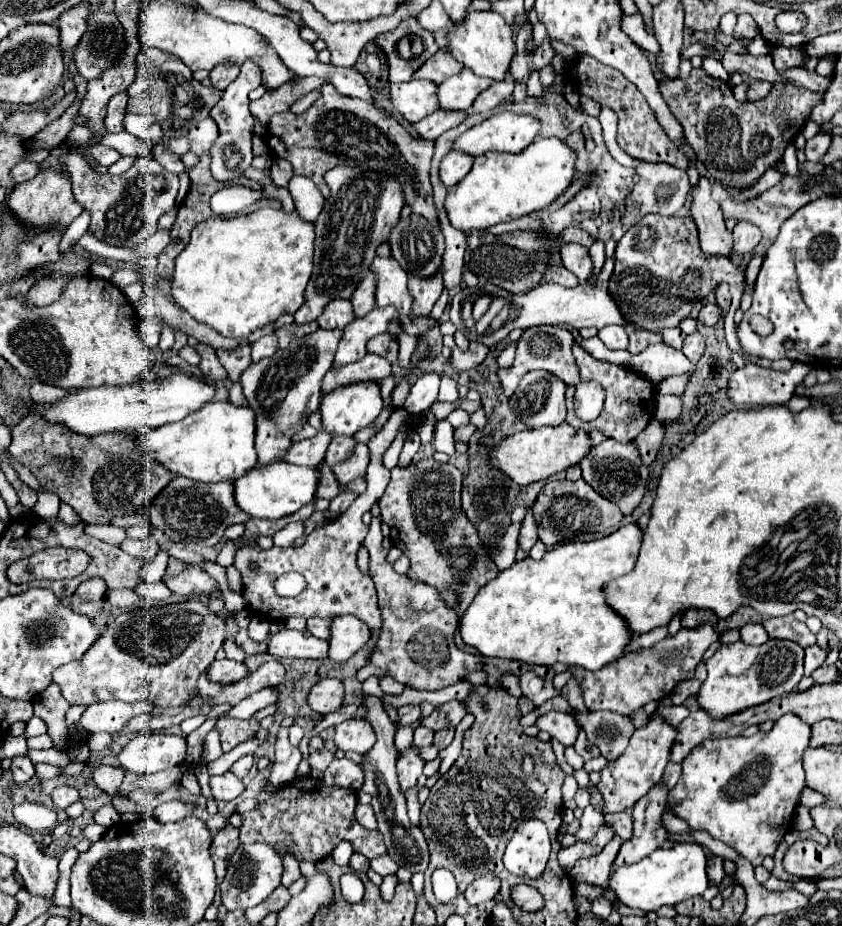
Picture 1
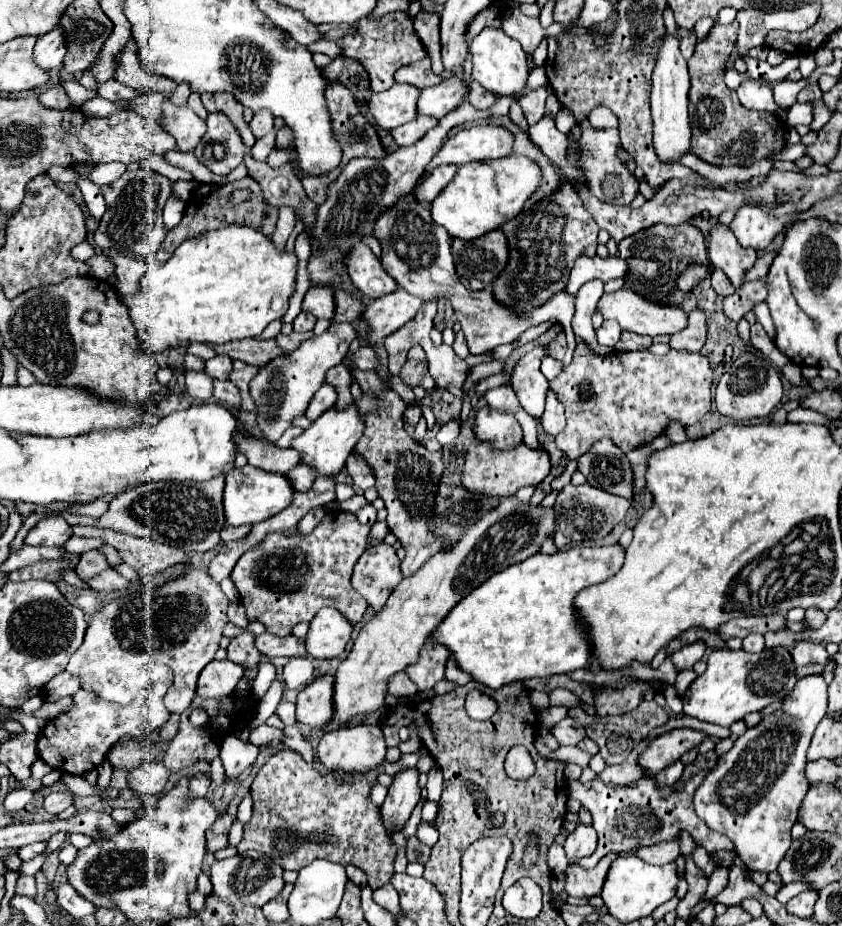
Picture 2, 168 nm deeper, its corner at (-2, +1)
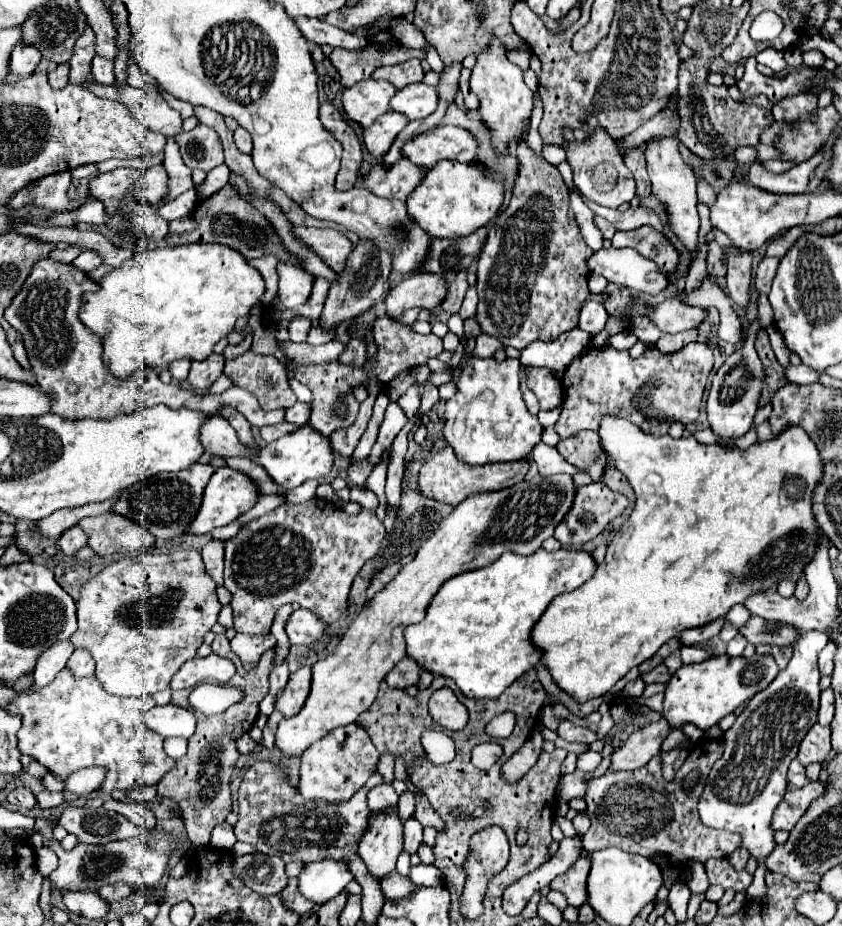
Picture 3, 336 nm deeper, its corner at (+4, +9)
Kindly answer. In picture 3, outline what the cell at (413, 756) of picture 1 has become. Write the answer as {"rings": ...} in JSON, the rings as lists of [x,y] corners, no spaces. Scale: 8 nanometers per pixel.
{"rings":[[[397,804],[373,810],[371,826],[359,842],[359,856],[375,878],[387,876],[403,850],[403,822]]]}

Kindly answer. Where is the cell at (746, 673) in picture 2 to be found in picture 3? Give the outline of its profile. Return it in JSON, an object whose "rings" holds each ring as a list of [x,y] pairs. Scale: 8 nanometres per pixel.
{"rings":[[[717,654],[699,664],[681,666],[675,676],[667,682],[665,688],[665,704],[663,716],[669,720],[673,728],[679,728],[685,722],[699,726],[701,730],[711,728],[723,716],[733,714],[735,708],[749,702],[753,694],[765,690],[777,676],[779,666],[771,654],[755,654],[751,658],[745,656],[729,656]]]}

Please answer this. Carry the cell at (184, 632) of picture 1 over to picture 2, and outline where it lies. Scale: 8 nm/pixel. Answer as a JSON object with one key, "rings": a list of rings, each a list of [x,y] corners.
{"rings":[[[187,570],[163,586],[119,596],[91,616],[83,644],[71,656],[67,670],[81,678],[81,688],[109,702],[131,704],[135,670],[147,662],[167,664],[175,680],[165,694],[165,706],[171,714],[181,714],[195,696],[201,670],[219,650],[223,626],[229,622],[227,604],[219,584],[203,570]]]}

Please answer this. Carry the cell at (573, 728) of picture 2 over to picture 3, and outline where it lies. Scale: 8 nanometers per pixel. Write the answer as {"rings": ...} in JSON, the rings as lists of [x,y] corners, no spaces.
{"rings":[[[569,720],[559,722],[557,734],[559,734],[563,740],[567,740],[567,742],[583,742],[583,744],[591,744],[591,742],[597,738],[589,728],[577,726],[577,724],[569,722]]]}

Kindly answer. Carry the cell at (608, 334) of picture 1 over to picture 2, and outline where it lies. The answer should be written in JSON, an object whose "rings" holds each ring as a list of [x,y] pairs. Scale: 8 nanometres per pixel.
{"rings":[[[603,322],[601,328],[597,328],[595,332],[597,332],[597,342],[609,348],[613,348],[621,336],[621,328],[617,322]]]}

